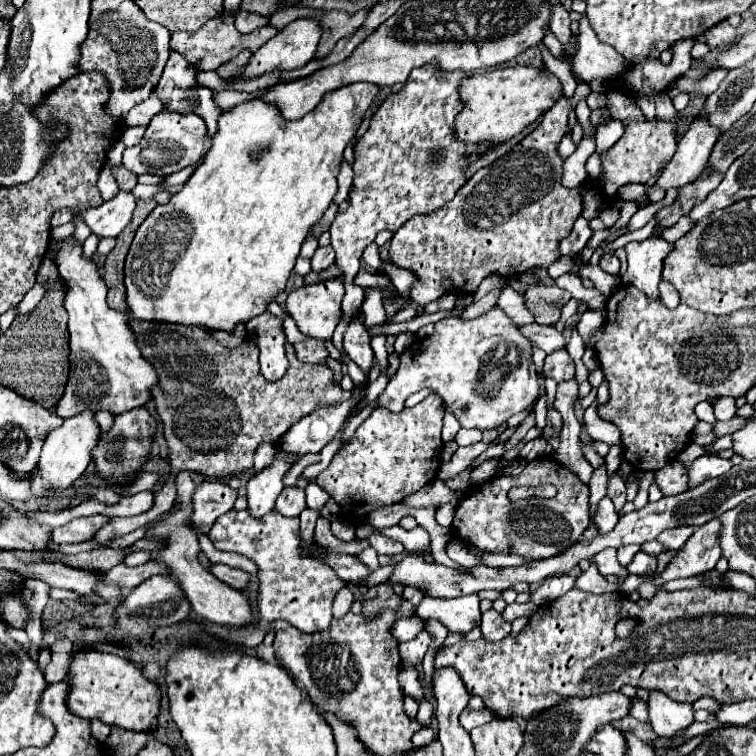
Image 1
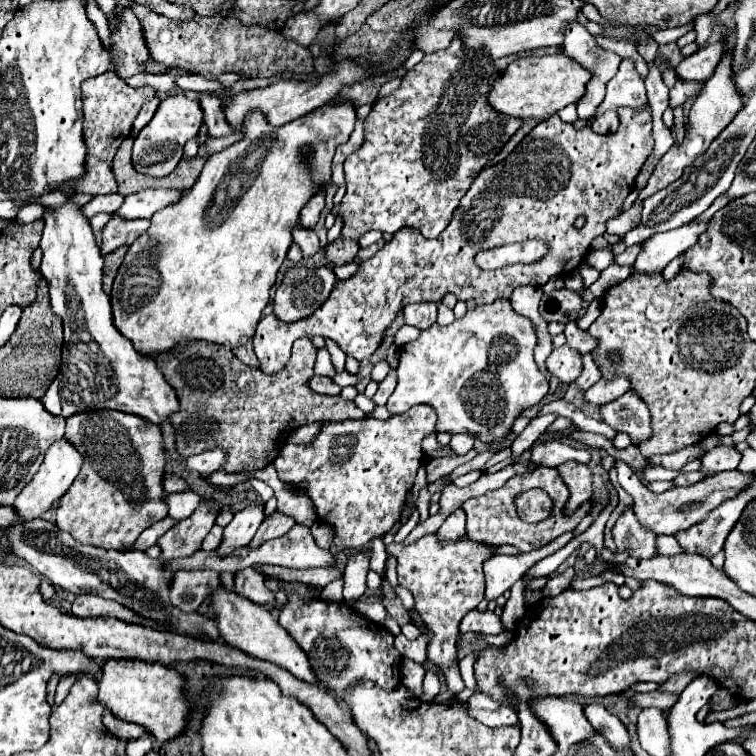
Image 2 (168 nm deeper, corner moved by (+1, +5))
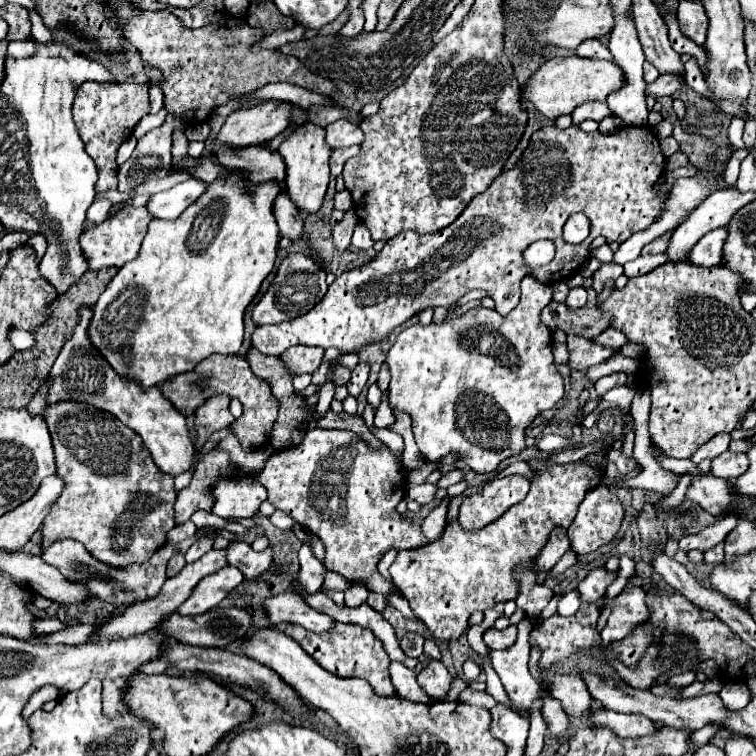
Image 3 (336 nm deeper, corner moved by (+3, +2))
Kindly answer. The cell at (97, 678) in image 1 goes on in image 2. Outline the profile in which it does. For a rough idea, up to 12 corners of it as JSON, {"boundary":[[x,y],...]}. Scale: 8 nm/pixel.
{"boundary":[[105,660],[97,702],[159,744],[183,732],[189,706],[173,668]]}

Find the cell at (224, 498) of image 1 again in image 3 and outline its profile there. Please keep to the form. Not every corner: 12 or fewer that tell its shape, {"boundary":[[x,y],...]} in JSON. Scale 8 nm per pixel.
{"boundary":[[175,553],[167,565],[167,577],[185,567],[183,553]]}

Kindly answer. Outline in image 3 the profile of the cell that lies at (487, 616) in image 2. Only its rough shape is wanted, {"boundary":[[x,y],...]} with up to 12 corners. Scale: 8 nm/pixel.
{"boundary":[[517,627],[487,629],[483,641],[489,649],[509,649]]}

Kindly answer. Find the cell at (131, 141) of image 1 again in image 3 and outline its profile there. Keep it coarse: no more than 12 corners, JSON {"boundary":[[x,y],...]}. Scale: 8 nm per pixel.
{"boundary":[[157,85],[149,87],[151,111],[163,109],[163,91]]}

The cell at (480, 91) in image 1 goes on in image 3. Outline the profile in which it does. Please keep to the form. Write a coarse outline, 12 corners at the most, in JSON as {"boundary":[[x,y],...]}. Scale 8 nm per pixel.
{"boundary":[[555,57],[521,91],[549,119],[625,83],[613,61]]}

